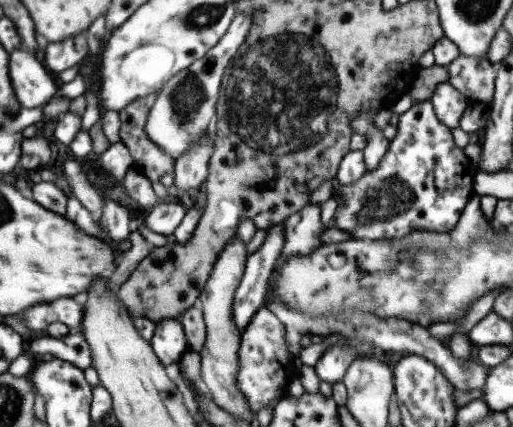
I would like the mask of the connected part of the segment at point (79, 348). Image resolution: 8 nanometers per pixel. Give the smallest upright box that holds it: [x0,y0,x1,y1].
[28,331,93,370]

